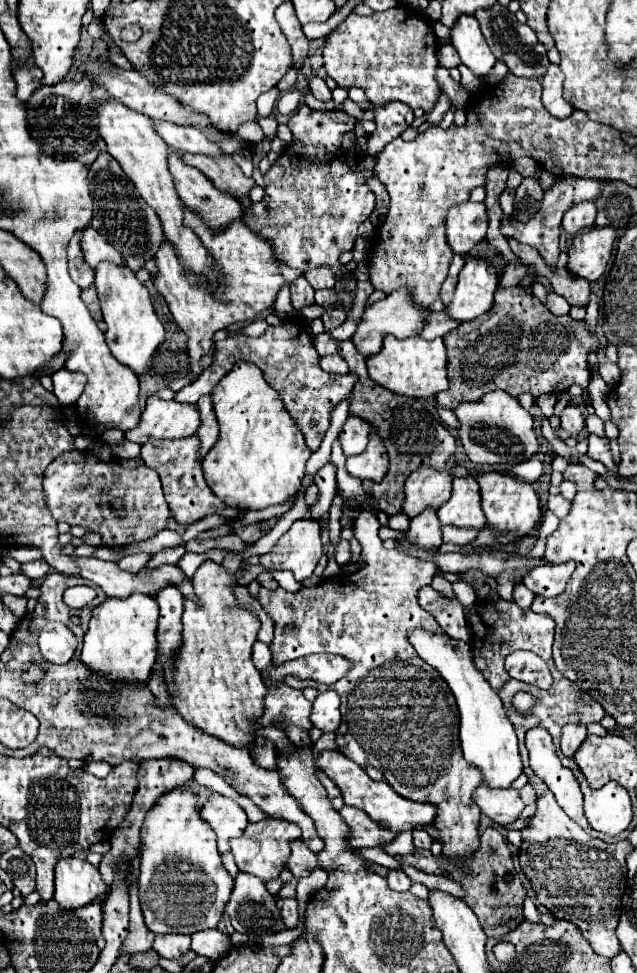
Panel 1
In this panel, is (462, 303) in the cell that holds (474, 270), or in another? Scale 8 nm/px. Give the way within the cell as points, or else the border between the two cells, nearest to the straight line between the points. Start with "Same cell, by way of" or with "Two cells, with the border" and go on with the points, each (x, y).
Same cell, by way of (467, 285)

